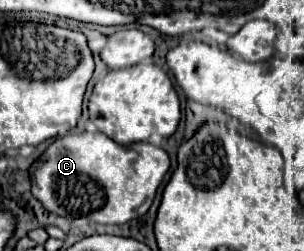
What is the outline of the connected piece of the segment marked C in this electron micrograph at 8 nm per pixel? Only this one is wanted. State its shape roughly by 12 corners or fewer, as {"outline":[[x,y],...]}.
{"outline":[[103,133],[53,141],[33,195],[67,219],[143,217],[171,169],[163,147]]}

